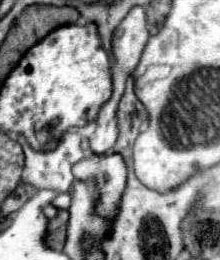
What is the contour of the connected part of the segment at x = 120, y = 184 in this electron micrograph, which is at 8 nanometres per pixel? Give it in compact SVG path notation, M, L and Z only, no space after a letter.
M89 153L73 165L73 175L79 181L91 181L95 185L97 199L93 213L113 223L127 181L127 167L123 157L119 153Z

